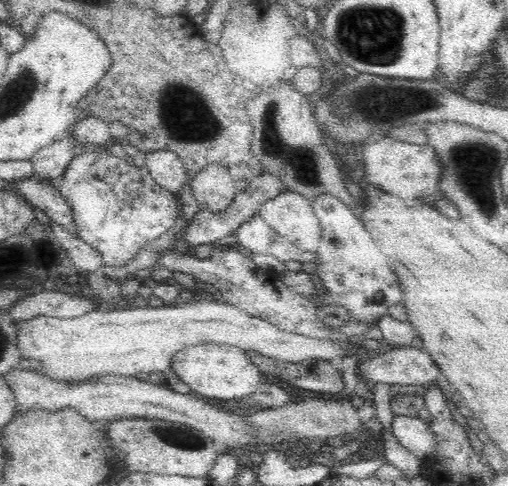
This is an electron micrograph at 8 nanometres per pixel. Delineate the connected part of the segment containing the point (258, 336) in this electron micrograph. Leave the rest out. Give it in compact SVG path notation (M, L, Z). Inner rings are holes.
M206 295L198 297L182 304L161 304L147 305L145 302L132 302L118 306L117 308L100 308L94 310L94 313L86 313L76 319L62 319L59 317L50 317L40 315L32 317L28 321L22 321L17 325L17 343L22 351L24 361L21 361L18 367L38 371L54 377L56 380L84 381L94 375L122 375L130 377L136 373L158 373L158 371L168 371L174 353L182 351L187 347L200 344L228 344L236 346L245 352L250 350L265 355L269 358L282 360L290 363L311 362L315 359L322 359L340 363L349 358L352 362L352 355L356 353L356 347L345 345L341 341L330 341L329 339L318 339L308 337L296 332L289 332L275 325L272 325L265 319L254 317L246 312L236 308L236 306L218 299L215 295Z

